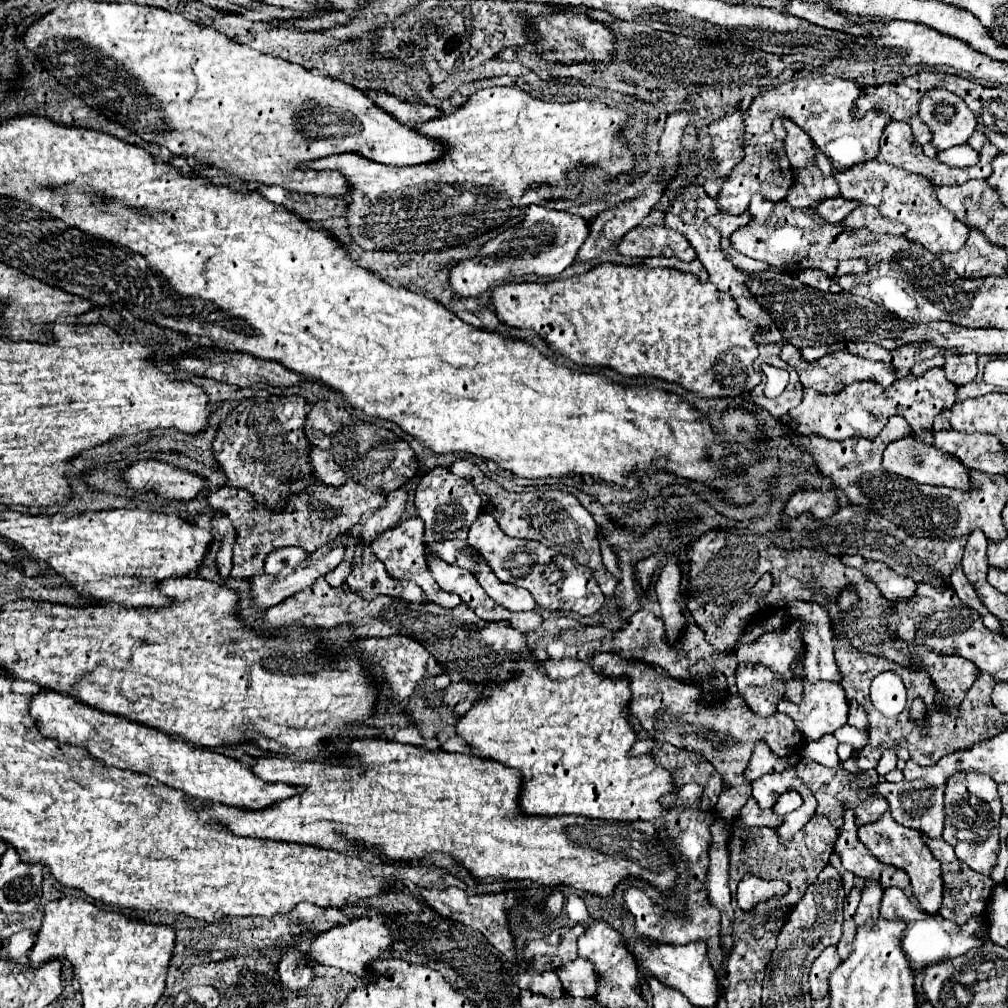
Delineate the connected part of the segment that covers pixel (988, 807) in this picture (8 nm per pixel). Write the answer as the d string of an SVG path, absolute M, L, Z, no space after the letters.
M958 772L946 786L946 826L942 838L954 848L956 858L966 862L974 872L990 876L998 864L1000 840L998 820L1002 816L1000 794L996 782L980 772Z

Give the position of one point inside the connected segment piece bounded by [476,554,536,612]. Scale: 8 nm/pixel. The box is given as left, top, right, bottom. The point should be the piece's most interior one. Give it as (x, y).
(506, 595)

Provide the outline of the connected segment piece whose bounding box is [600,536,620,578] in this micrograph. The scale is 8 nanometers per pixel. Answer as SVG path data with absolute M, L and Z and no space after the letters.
M600 536L600 544L602 544L602 558L604 558L604 564L606 564L606 570L608 570L610 574L614 574L616 578L620 578L620 570L618 570L618 558L616 558L616 554L614 554L612 548L608 546L606 538Z

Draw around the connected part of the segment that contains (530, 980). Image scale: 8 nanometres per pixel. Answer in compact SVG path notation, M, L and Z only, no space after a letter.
M526 970L524 974L514 976L514 982L522 988L522 990L532 990L536 994L542 994L550 1000L554 998L562 998L562 984L556 976L556 972L536 972L536 970Z

